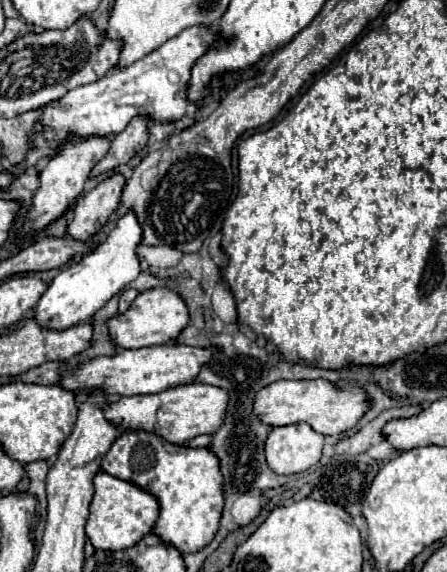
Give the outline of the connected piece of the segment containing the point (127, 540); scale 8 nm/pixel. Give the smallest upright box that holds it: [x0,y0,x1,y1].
[89,470,159,550]

